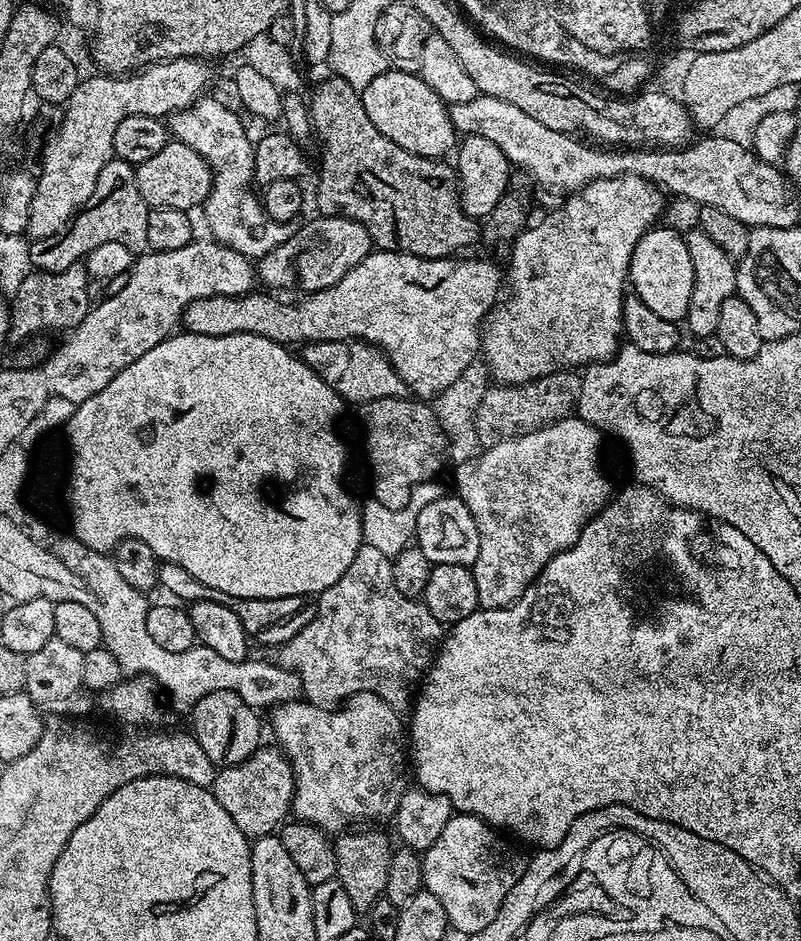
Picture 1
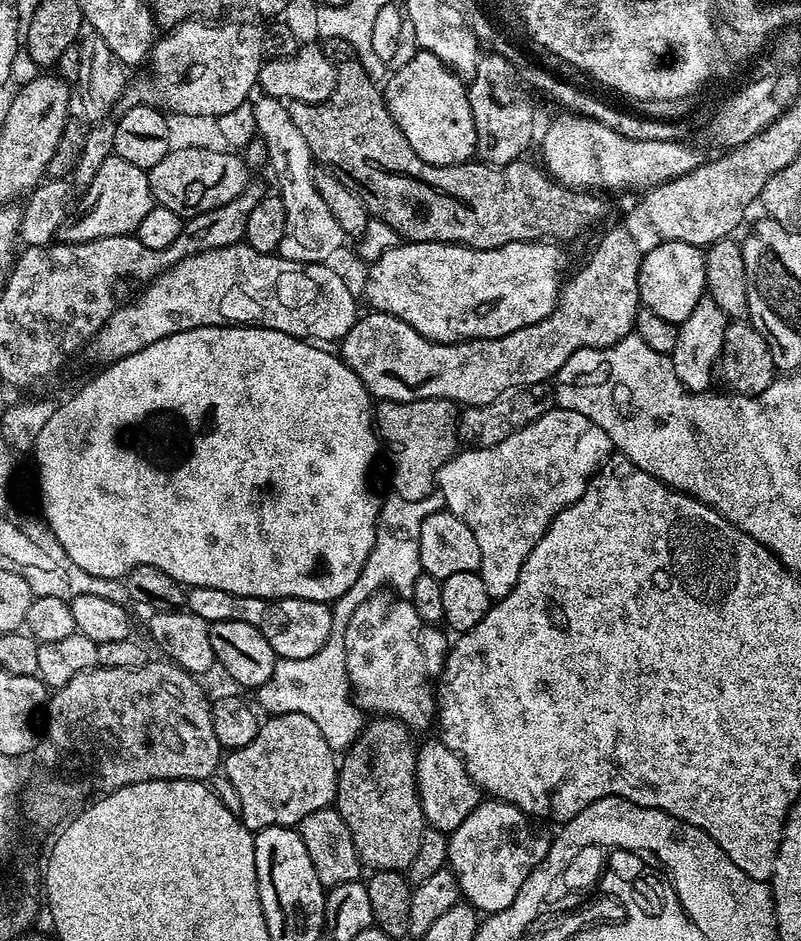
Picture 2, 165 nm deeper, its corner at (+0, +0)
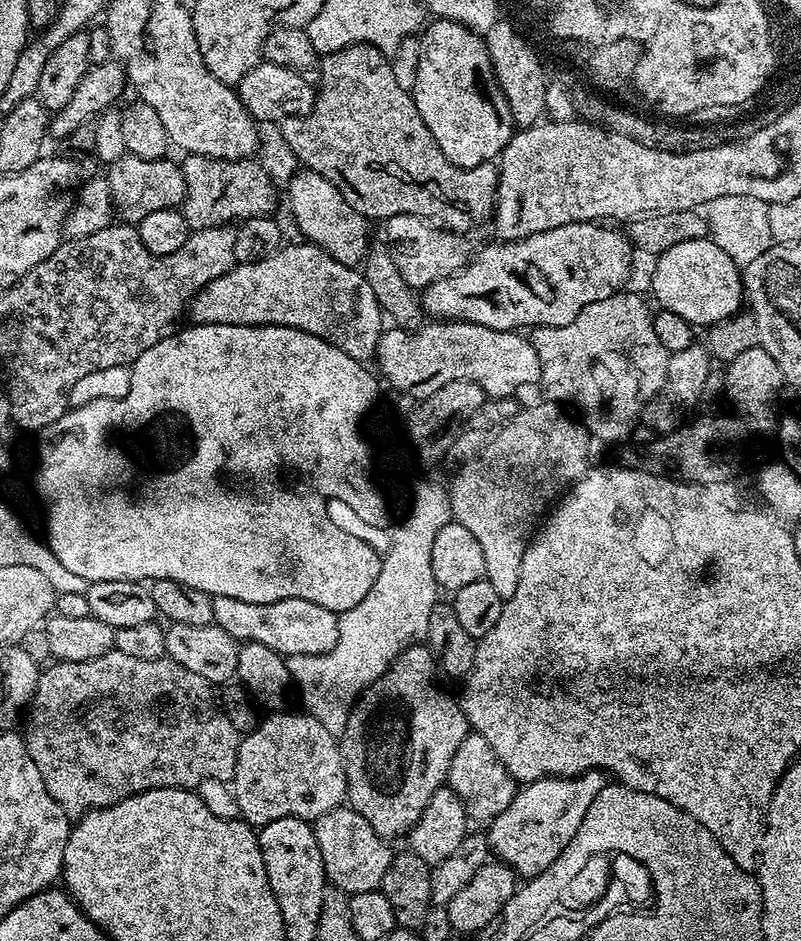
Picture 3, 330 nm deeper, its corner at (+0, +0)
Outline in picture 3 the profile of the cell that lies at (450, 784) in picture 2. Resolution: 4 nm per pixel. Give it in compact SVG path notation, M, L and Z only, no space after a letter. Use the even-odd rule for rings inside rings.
M469 731L468 736L462 738L462 746L458 746L454 762L450 762L446 784L454 790L454 794L458 794L468 819L472 822L490 822L498 818L502 810L514 801L518 791L518 781L508 773L506 766L502 766L494 750L490 750L490 742L486 742L482 734L473 731Z

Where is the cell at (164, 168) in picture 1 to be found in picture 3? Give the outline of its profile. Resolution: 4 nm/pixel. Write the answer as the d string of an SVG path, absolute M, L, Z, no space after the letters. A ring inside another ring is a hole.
M189 155L183 159L180 164L185 182L182 211L189 229L222 226L275 213L277 185L255 159L219 160Z

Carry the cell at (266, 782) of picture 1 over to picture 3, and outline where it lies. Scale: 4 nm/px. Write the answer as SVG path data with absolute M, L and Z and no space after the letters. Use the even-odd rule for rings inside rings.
M276 710L265 715L254 731L247 733L238 746L238 762L230 781L232 796L236 799L239 819L259 830L278 818L296 816L300 820L314 822L322 814L341 807L348 795L348 783L344 773L344 759L337 737L322 726L307 711L288 712Z

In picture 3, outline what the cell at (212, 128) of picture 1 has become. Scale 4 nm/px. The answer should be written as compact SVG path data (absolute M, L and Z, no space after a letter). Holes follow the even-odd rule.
M297 170L292 180L286 185L288 191L288 208L300 227L300 232L309 244L317 244L323 252L333 256L338 262L359 265L368 255L370 243L368 243L369 221L359 216L342 198L342 194L322 174L314 174L307 170Z

